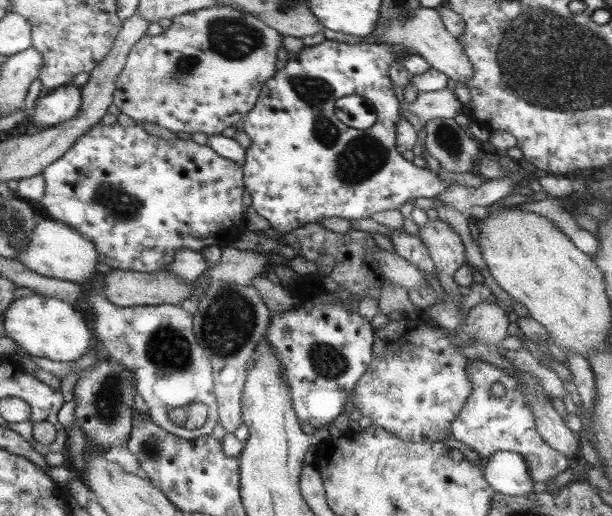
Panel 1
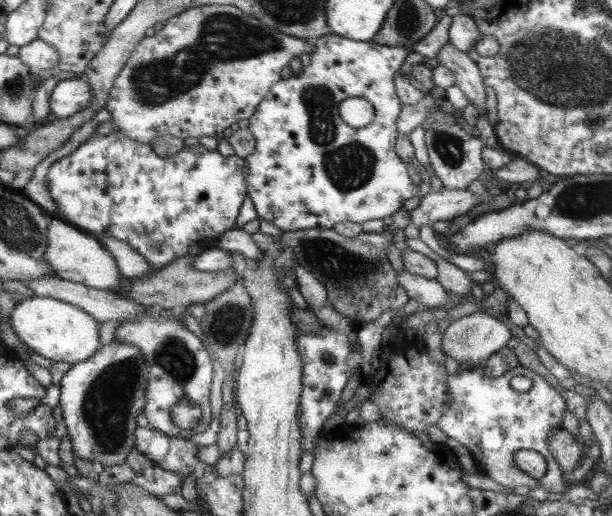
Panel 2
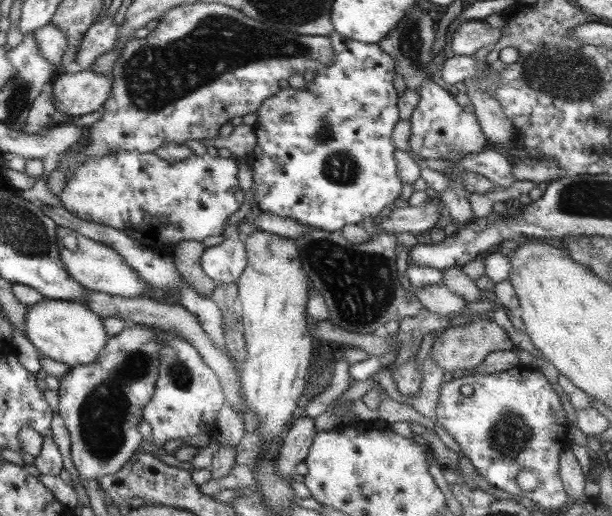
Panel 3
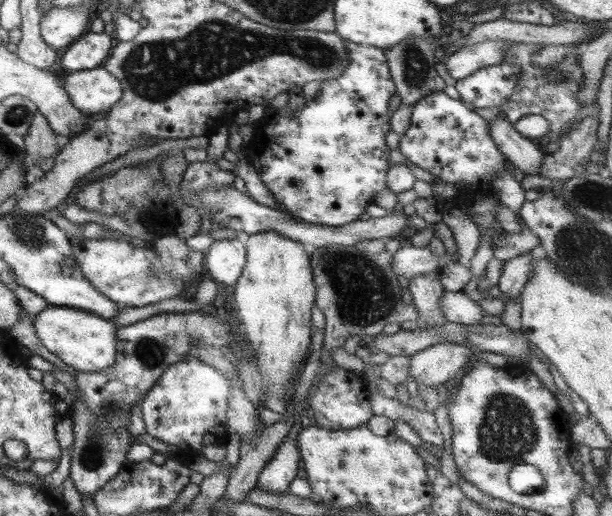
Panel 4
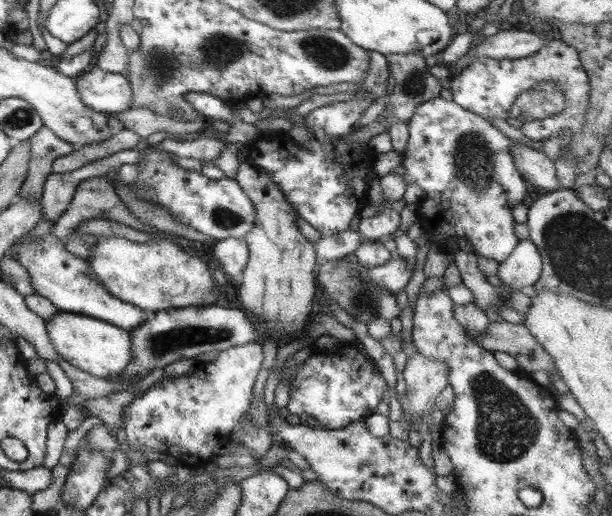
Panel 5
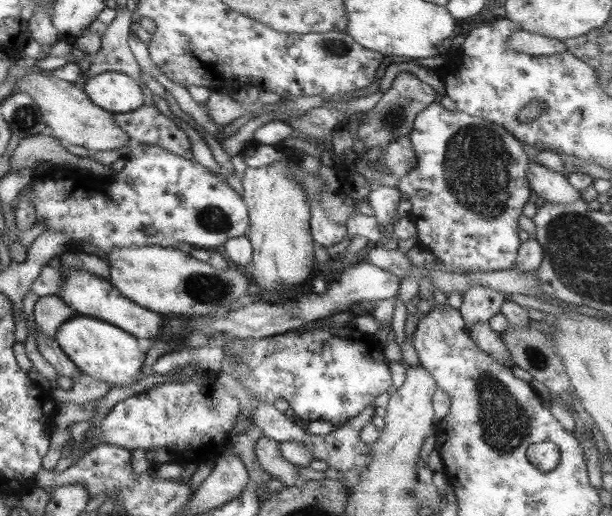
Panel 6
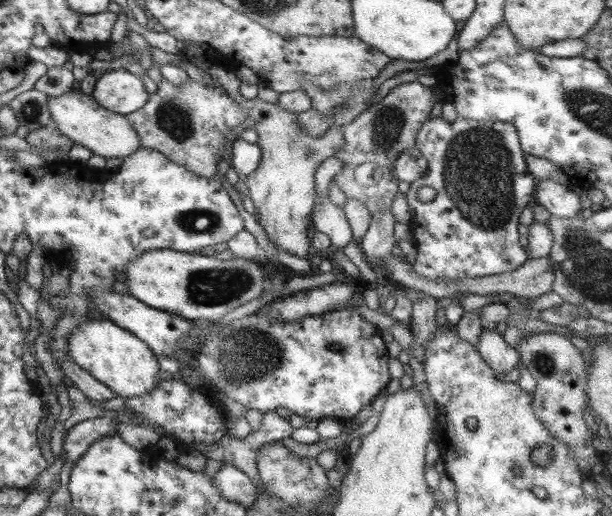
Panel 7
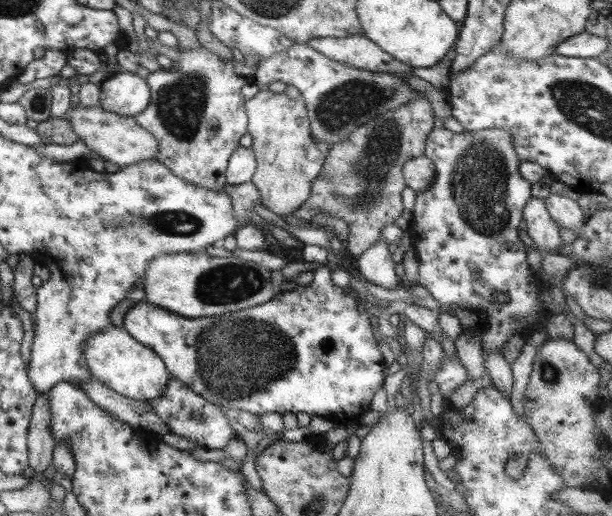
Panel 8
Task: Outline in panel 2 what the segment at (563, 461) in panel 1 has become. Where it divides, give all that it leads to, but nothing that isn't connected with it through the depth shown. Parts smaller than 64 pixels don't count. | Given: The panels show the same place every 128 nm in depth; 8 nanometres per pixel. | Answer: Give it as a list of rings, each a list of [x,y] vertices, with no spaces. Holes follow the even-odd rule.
[[[518,365],[516,368],[505,372],[499,378],[489,378],[481,373],[481,367],[467,368],[460,367],[453,375],[447,376],[447,393],[449,393],[449,403],[447,408],[443,408],[443,412],[437,420],[437,428],[448,438],[457,441],[463,445],[476,466],[484,470],[484,474],[507,488],[517,488],[517,486],[527,486],[527,488],[544,488],[549,493],[550,499],[557,499],[561,493],[567,488],[559,465],[547,448],[547,431],[551,431],[553,427],[559,427],[562,424],[563,413],[566,410],[563,397],[558,394],[539,374],[535,374],[527,368]],[[513,376],[524,376],[531,380],[531,386],[527,392],[516,392],[509,386],[509,380]],[[519,450],[532,450],[538,452],[545,461],[546,471],[541,478],[536,479],[533,475],[523,472],[513,460],[514,454]]]

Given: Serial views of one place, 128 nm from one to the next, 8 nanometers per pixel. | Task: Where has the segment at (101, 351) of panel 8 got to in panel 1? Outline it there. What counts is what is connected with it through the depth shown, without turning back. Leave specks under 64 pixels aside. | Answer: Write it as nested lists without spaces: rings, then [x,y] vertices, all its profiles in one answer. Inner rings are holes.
[[[33,294],[13,299],[3,311],[4,334],[19,345],[28,357],[47,358],[57,362],[78,360],[88,352],[93,338],[90,326],[78,307],[58,298]]]

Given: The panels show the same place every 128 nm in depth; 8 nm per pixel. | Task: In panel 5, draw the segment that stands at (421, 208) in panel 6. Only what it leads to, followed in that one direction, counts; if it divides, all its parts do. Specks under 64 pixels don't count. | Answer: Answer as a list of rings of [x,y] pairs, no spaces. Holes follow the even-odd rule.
[[[441,97],[417,105],[407,125],[407,146],[401,155],[401,165],[405,168],[402,179],[406,185],[415,184],[421,189],[422,196],[417,202],[417,211],[423,232],[429,235],[433,245],[451,250],[452,254],[457,248],[458,240],[464,240],[475,256],[491,258],[498,264],[503,262],[519,241],[513,233],[514,220],[510,209],[526,196],[526,182],[513,166],[510,151],[512,142],[488,120]]]

